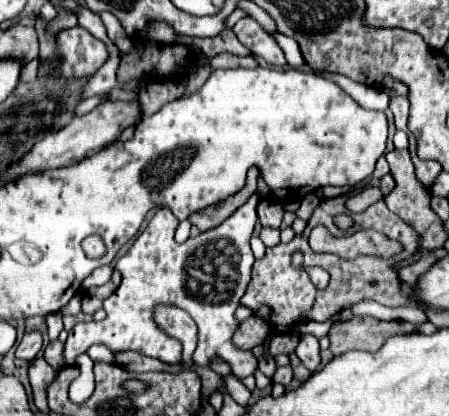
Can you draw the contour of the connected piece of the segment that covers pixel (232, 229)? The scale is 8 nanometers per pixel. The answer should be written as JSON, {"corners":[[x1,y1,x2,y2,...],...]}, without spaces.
{"corners":[[253,195,245,205,241,205,229,219,221,225,199,233,197,237,189,237,185,243,177,243,173,239,177,219,165,207,157,209,145,231,135,239,131,249,117,261,115,269,121,271,123,281,115,293,107,297,103,303,107,317,103,321,77,323,65,341,63,361,65,365,75,365,77,355,85,353,91,345,99,343,109,347,113,353,121,351,137,351,147,357,155,357,163,363,181,361,181,343,163,331,157,329,151,311,155,305,177,305,187,307,187,313,195,319,199,327,199,343,193,353,193,361,197,365,209,365,209,357,219,355,229,361,233,375,247,377,257,371,257,358,264,353,262,345,258,351,241,351,233,347,231,337,239,327,235,319,235,309,239,307,239,299,243,297,251,267,253,267,253,251,249,247,249,239,253,227,257,223,257,203,259,197]]}

